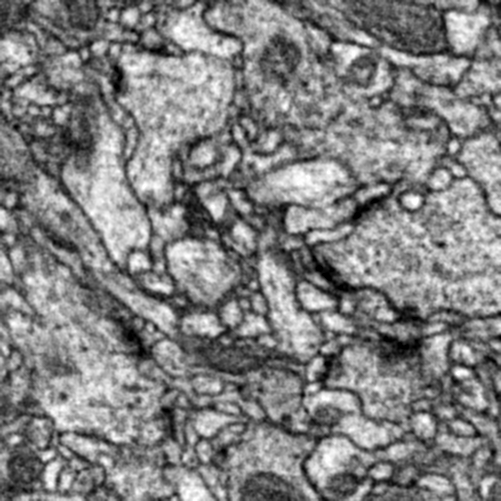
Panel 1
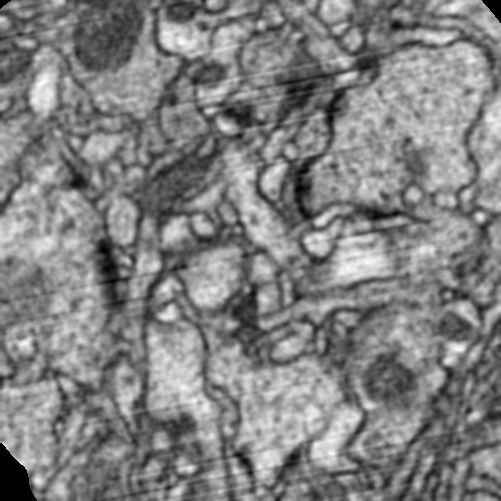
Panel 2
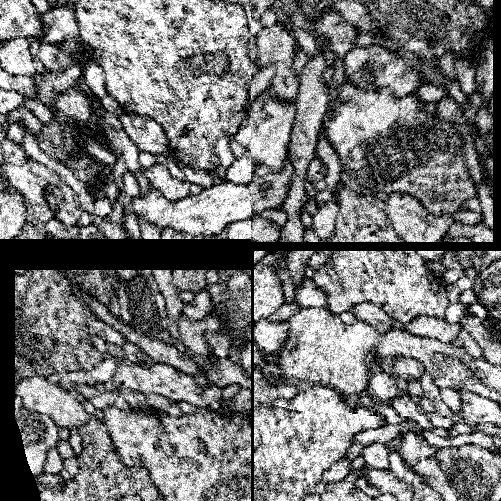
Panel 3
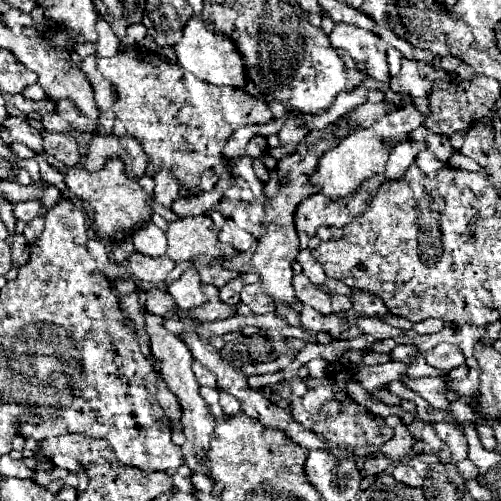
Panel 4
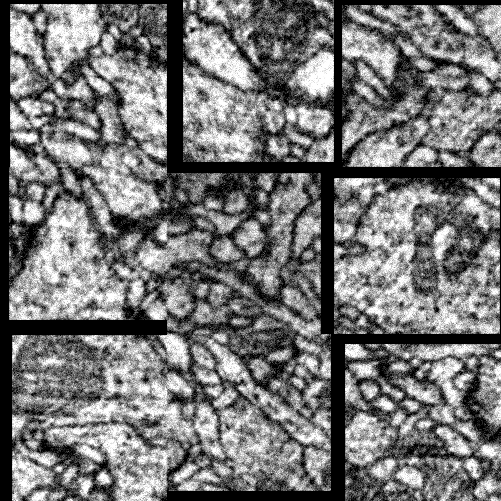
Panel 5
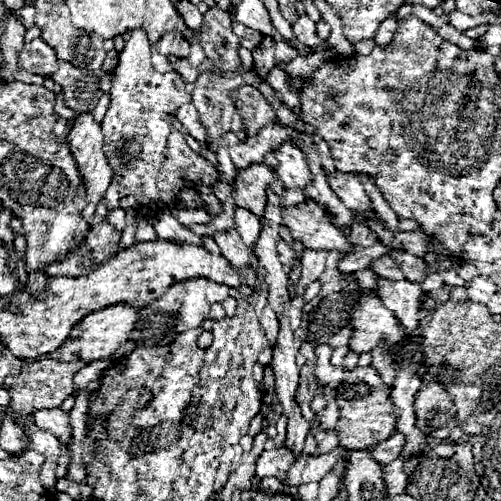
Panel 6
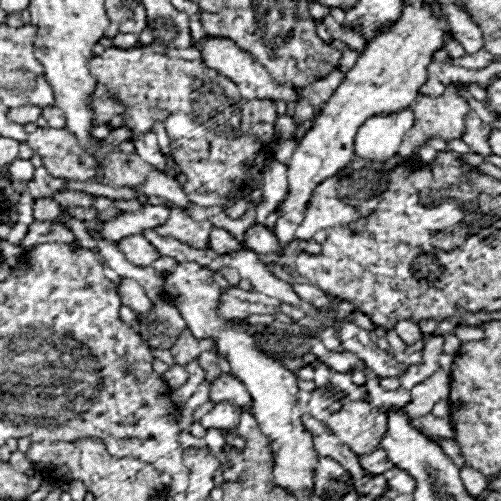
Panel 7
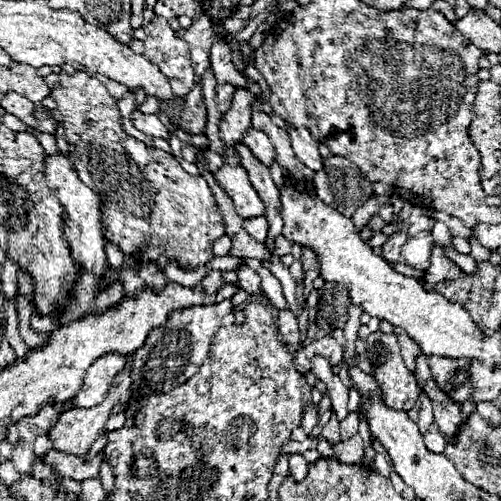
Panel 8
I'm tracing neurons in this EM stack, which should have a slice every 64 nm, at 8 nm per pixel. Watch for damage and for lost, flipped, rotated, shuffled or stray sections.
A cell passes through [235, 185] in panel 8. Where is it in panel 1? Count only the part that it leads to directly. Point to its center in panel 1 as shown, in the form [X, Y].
[202, 270]

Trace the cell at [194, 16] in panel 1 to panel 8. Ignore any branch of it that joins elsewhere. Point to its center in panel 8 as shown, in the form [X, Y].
[81, 203]

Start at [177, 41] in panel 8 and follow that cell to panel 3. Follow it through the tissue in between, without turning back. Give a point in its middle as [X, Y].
[385, 388]

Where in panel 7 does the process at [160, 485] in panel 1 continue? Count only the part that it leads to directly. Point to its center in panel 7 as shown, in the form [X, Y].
[124, 488]

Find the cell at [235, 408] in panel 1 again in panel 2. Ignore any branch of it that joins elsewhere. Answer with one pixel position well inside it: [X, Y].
[127, 155]

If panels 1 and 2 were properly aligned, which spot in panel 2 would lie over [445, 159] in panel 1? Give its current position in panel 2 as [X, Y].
[464, 212]

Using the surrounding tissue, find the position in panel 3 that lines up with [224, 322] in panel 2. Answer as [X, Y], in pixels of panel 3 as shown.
[294, 284]

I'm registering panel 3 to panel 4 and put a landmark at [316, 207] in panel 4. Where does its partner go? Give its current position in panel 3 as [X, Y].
[250, 159]

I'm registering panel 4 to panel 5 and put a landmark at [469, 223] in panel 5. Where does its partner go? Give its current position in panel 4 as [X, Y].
[476, 206]

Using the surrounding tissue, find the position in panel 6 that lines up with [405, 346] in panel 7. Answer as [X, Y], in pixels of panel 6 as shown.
[271, 433]

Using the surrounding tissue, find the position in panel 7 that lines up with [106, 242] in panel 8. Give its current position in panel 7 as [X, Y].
[277, 105]

